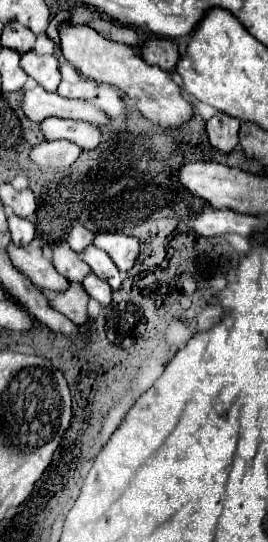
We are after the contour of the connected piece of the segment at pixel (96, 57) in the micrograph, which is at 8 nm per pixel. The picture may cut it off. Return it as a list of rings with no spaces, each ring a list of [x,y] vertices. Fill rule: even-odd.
[[[72,23],[62,25],[60,41],[62,41],[60,45],[62,45],[62,53],[64,53],[66,61],[70,61],[74,67],[78,67],[86,77],[90,77],[98,83],[114,85],[120,91],[124,91],[132,99],[136,109],[154,125],[158,125],[162,129],[168,129],[168,127],[176,129],[194,117],[192,103],[188,99],[184,99],[184,95],[182,95],[180,87],[174,83],[172,75],[162,71],[160,67],[148,65],[138,55],[136,49],[122,45],[122,43],[108,41],[108,39],[100,37],[96,31],[90,31],[86,25],[72,25]]]

